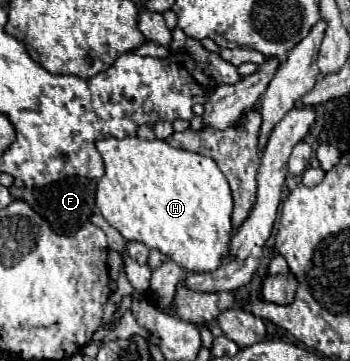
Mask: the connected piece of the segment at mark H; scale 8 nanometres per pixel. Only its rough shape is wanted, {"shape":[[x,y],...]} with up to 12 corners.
{"shape":[[105,138],[97,208],[187,272],[229,256],[213,158]]}

